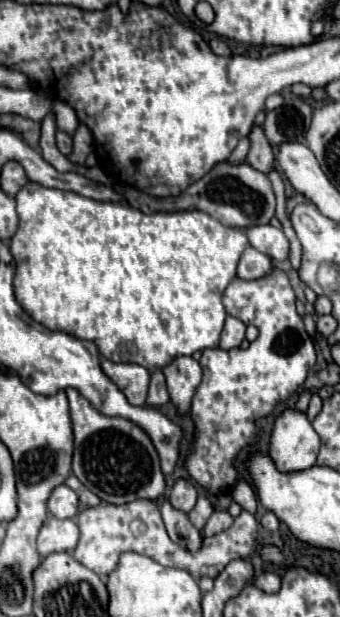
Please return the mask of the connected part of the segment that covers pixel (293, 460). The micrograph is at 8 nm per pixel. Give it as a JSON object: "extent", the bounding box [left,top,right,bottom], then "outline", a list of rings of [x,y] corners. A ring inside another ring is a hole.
{"extent":[270,409,320,473],"outline":[[[288,409],[276,419],[270,439],[270,457],[280,473],[306,471],[314,467],[318,451],[320,437],[304,413]]]}

